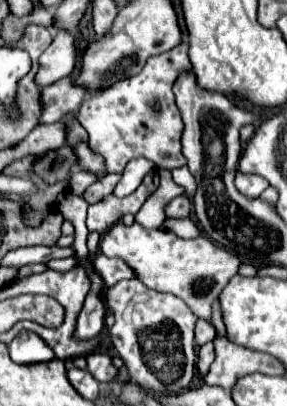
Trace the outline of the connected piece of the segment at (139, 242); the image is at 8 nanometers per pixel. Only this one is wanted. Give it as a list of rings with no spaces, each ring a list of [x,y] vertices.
[[[123,223],[113,225],[113,229],[103,235],[99,247],[103,255],[121,257],[123,261],[127,261],[133,267],[137,279],[149,289],[159,293],[171,293],[183,299],[199,319],[205,319],[209,323],[213,301],[241,267],[241,261],[233,253],[213,245],[213,241],[209,241],[207,237],[179,239],[171,231],[145,229],[137,223],[133,223],[131,227],[125,227]]]

